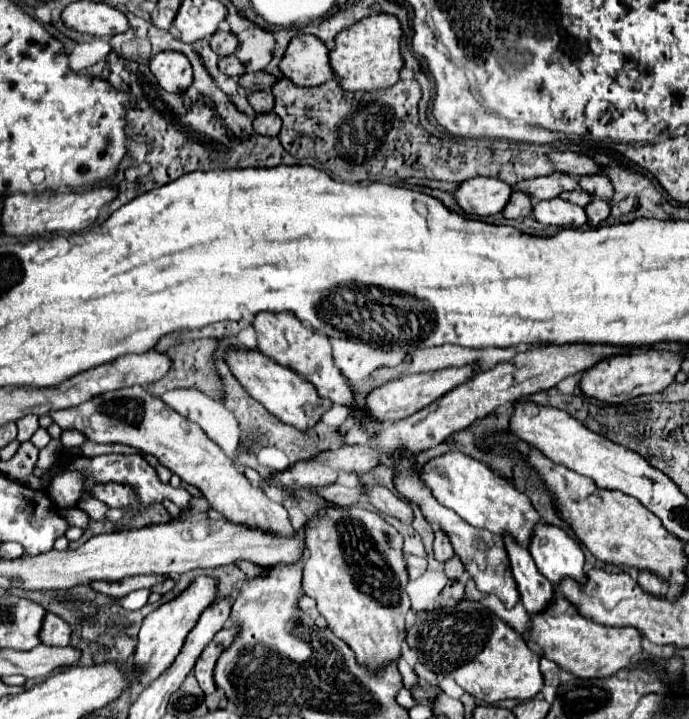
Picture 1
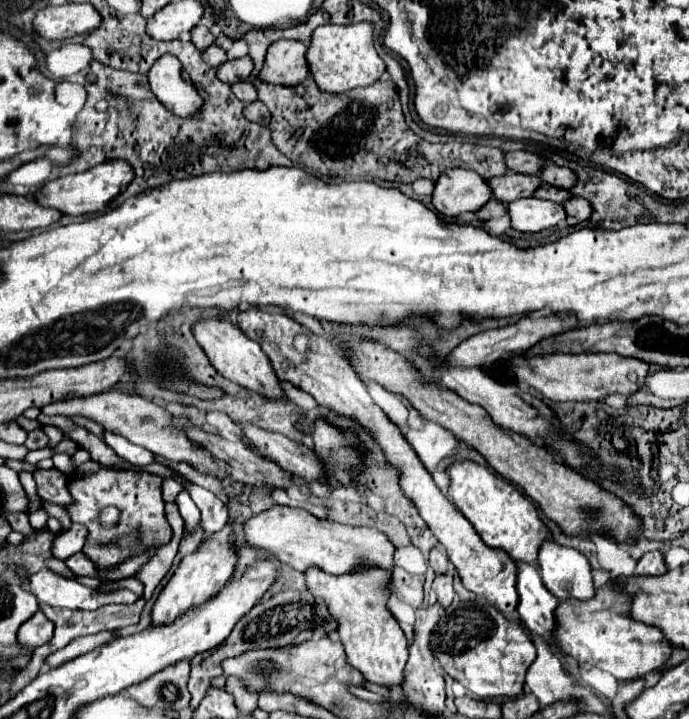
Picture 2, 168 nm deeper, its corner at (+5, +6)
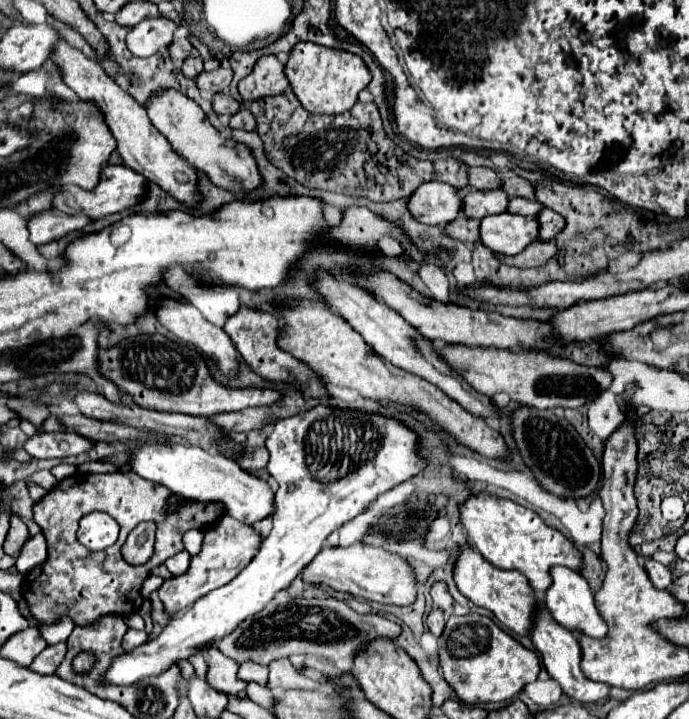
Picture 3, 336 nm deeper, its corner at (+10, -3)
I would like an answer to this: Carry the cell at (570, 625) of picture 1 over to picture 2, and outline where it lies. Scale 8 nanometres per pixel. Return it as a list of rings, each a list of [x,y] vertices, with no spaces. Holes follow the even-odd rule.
[[[612,577],[606,585],[596,589],[596,595],[588,601],[568,599],[556,609],[556,639],[560,649],[580,663],[580,669],[600,669],[612,673],[618,681],[640,679],[646,673],[660,669],[670,653],[672,645],[658,627],[638,623],[630,617],[632,595],[616,585]]]

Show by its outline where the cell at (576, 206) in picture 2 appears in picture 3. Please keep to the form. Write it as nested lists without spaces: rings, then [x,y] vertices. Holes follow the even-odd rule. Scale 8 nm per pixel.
[[[545,208],[537,218],[541,218],[539,240],[553,240],[565,228],[565,218],[551,208]]]

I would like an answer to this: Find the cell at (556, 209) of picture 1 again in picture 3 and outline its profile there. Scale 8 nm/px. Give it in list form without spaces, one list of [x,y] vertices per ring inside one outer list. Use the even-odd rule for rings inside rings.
[[[497,214],[481,220],[481,240],[487,248],[501,254],[519,254],[539,236],[537,216]]]

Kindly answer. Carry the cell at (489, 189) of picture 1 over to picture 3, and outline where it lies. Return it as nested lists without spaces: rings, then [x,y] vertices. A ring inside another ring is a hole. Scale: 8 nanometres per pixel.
[[[425,182],[409,198],[409,210],[423,224],[449,224],[463,210],[463,196],[451,184]]]

